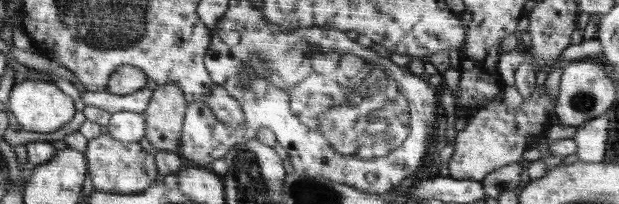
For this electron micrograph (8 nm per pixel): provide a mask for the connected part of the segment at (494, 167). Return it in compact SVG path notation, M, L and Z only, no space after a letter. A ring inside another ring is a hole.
M544 84L536 86L532 96L524 100L518 108L510 106L504 112L501 100L486 104L475 116L468 118L463 130L457 132L454 151L449 160L449 176L456 180L481 181L485 176L498 171L498 168L520 161L522 152L528 149L528 142L532 138L538 142L542 138L538 134L546 134L550 110L554 110L554 102L550 100Z

